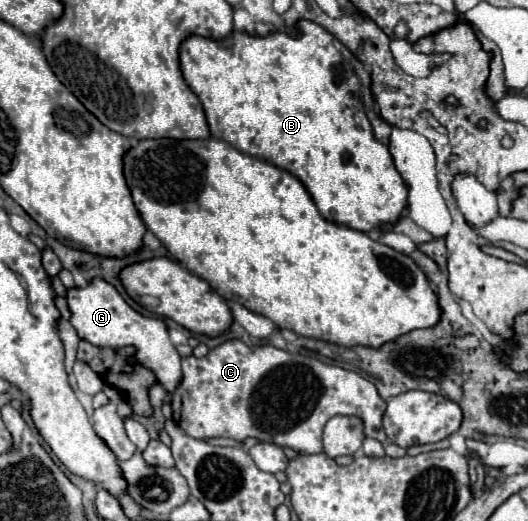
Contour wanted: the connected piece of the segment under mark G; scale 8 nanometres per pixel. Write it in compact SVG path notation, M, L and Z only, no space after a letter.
M93 278L87 288L67 290L67 302L71 308L71 324L81 340L111 350L133 346L135 354L129 356L131 364L137 362L149 368L167 392L173 392L177 388L181 380L181 356L169 338L167 324L161 318L147 318L135 312L129 304L125 304L121 294L101 278Z

